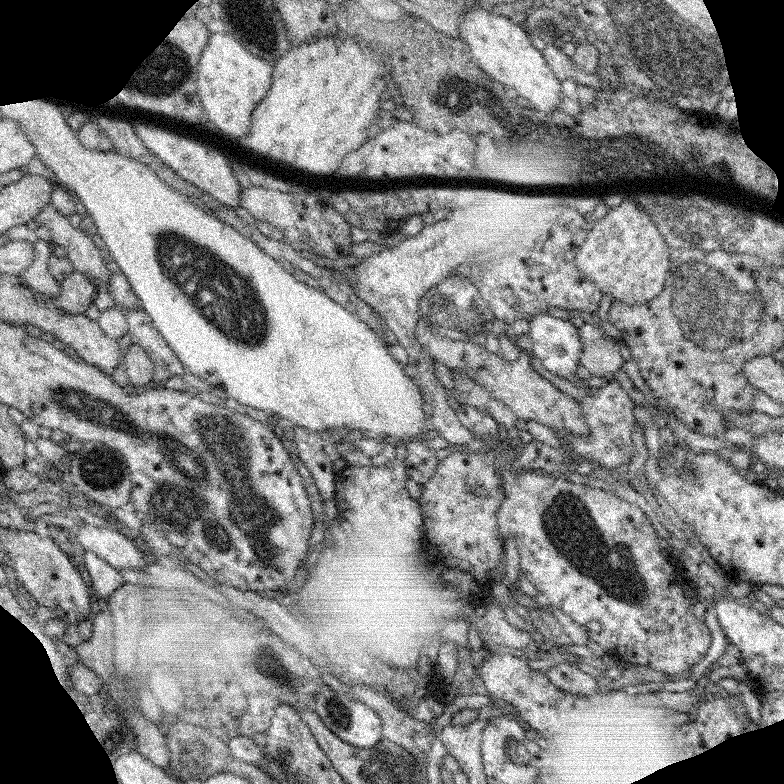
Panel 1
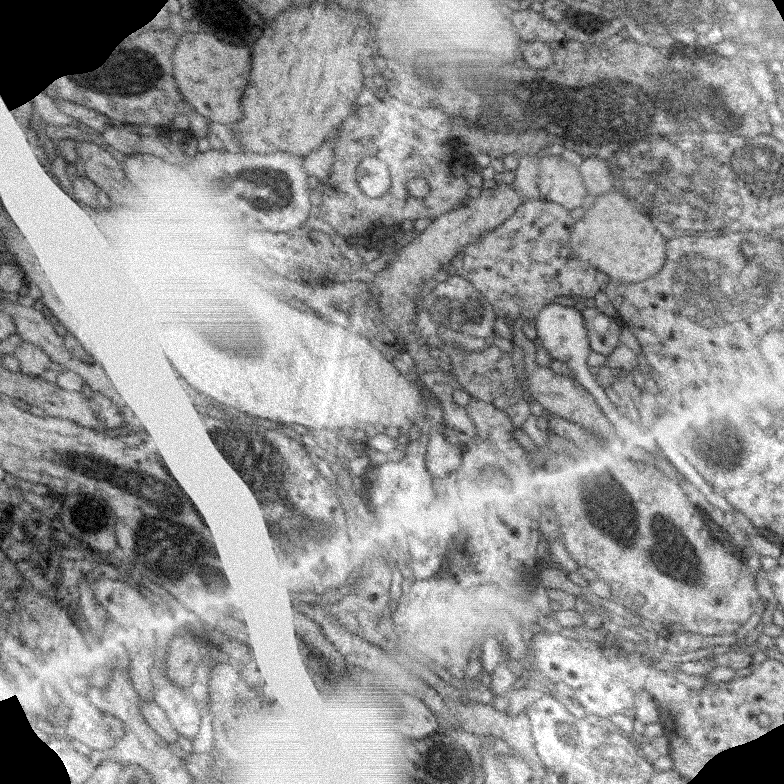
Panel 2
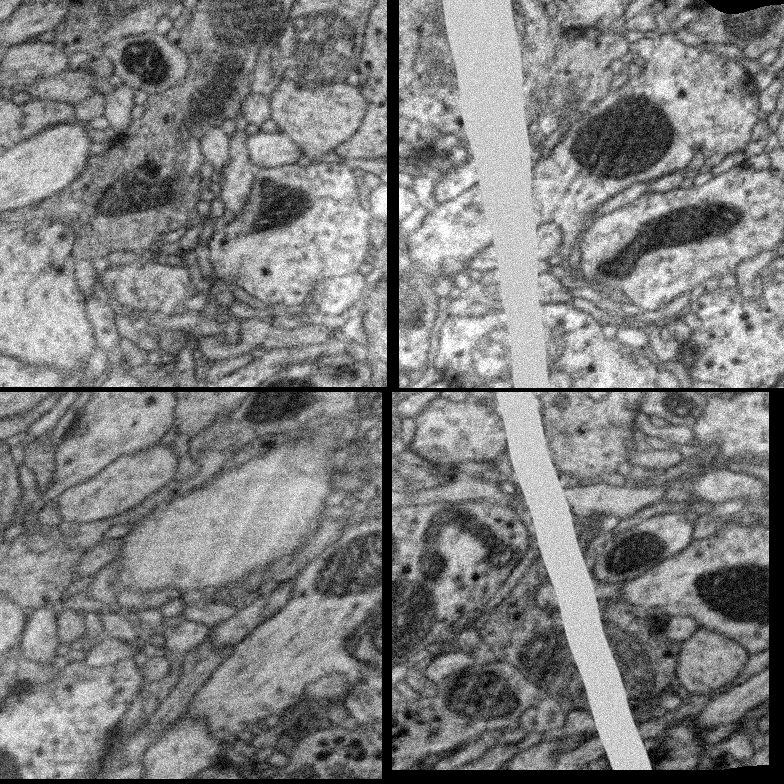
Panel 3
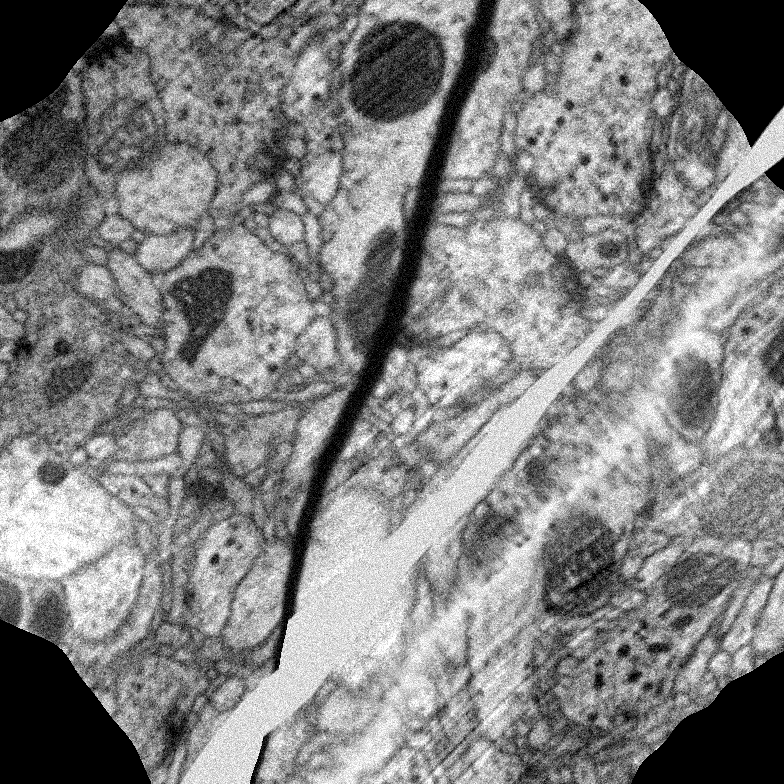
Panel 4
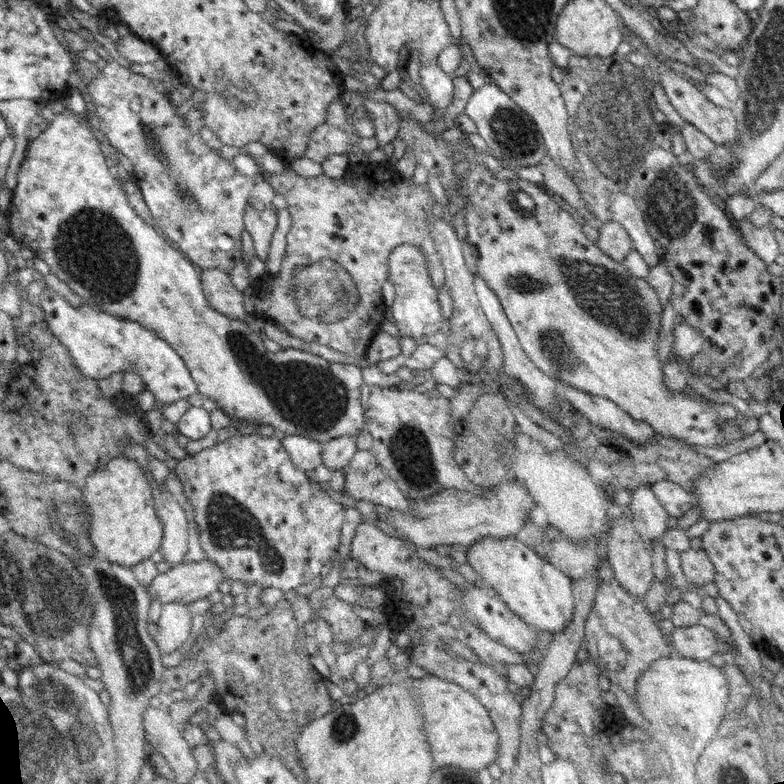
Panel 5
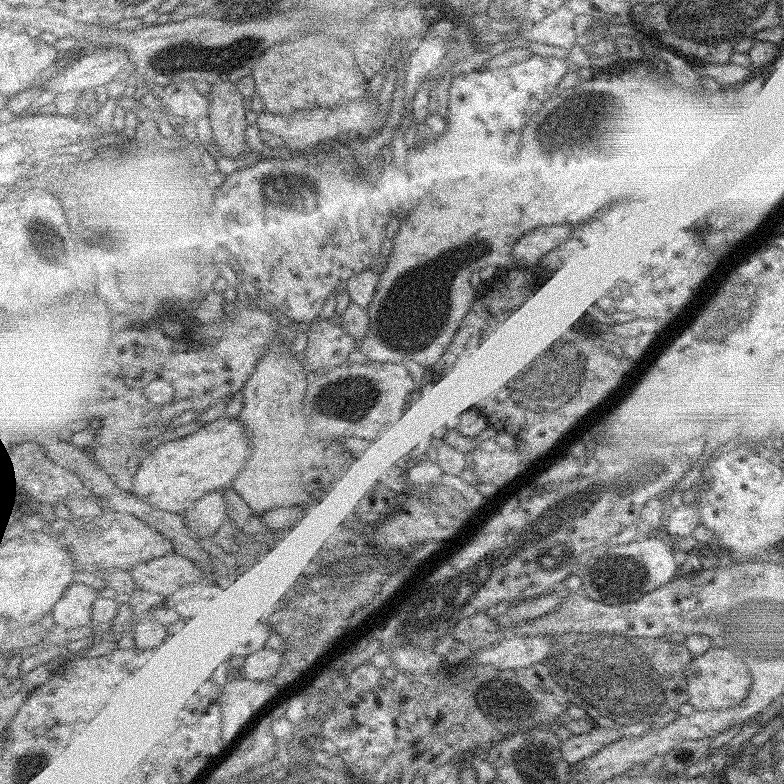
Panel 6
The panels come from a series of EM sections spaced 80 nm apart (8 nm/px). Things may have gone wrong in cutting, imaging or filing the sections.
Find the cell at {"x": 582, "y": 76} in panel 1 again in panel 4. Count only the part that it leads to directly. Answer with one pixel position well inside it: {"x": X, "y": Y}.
{"x": 3, "y": 326}

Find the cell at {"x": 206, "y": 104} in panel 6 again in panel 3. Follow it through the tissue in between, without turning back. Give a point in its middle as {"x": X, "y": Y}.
{"x": 216, "y": 146}

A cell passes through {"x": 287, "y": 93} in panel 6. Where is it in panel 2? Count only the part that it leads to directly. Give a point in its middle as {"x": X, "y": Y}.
{"x": 616, "y": 239}

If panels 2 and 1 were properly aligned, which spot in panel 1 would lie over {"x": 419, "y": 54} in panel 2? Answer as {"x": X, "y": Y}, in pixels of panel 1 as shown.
{"x": 447, "y": 83}

